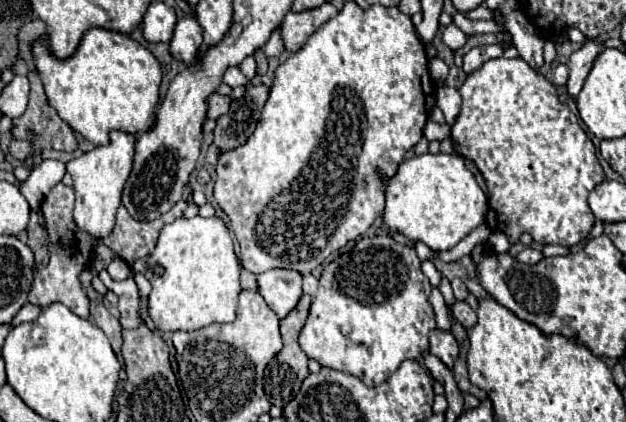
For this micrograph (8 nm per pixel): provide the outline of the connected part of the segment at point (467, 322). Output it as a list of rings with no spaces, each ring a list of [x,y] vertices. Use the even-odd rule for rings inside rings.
[[[457,301],[457,303],[453,305],[451,313],[453,313],[453,317],[455,317],[465,329],[471,329],[473,325],[477,325],[477,313],[475,313],[467,303],[463,303],[463,301]]]

